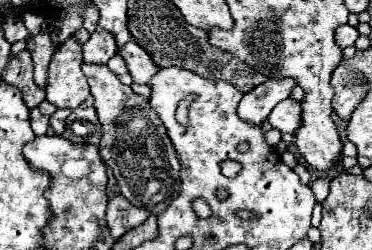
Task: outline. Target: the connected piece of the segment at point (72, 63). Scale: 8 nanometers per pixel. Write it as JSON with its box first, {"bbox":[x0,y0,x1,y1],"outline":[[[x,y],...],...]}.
{"bbox":[46,35,90,109],"outline":[[[74,35],[58,45],[50,59],[46,81],[46,99],[52,105],[76,109],[90,97],[88,81],[82,73],[82,55],[82,43]]]}

